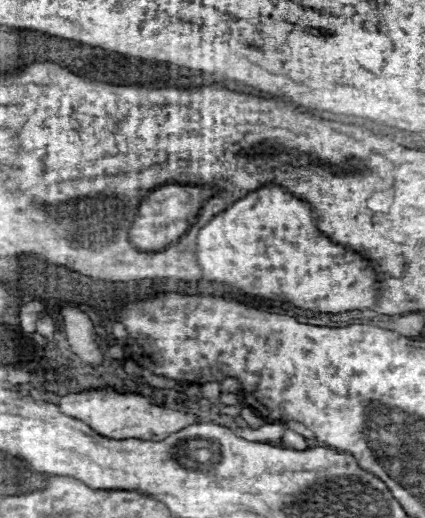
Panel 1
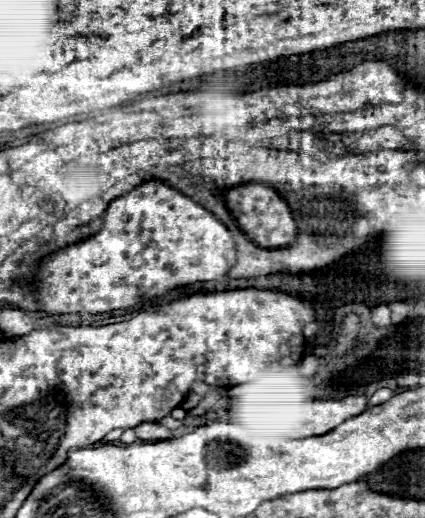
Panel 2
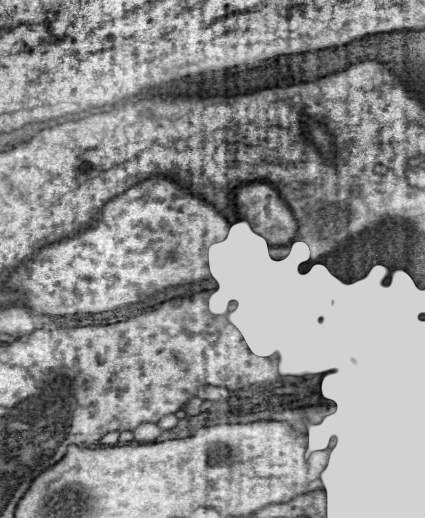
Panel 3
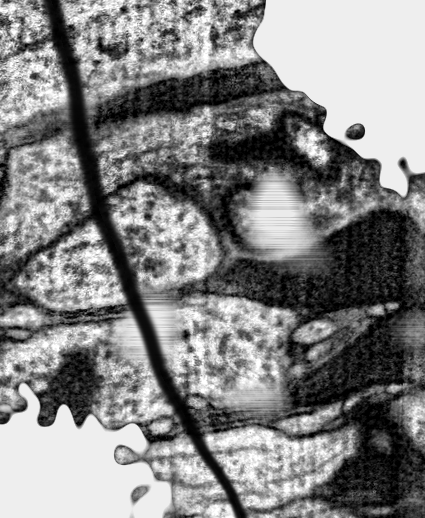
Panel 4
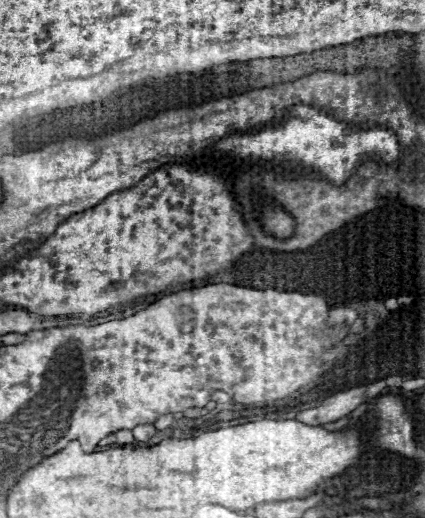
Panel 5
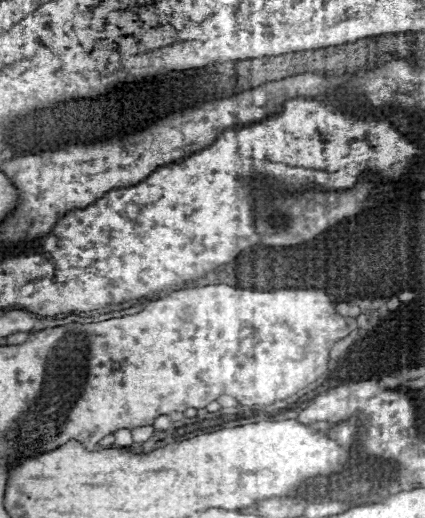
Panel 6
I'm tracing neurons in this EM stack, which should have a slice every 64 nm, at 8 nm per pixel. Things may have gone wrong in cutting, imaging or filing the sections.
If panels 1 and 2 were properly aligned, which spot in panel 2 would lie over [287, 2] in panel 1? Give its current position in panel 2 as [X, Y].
[137, 2]

